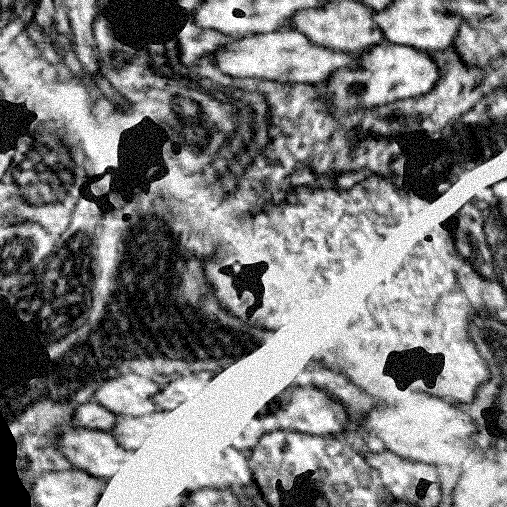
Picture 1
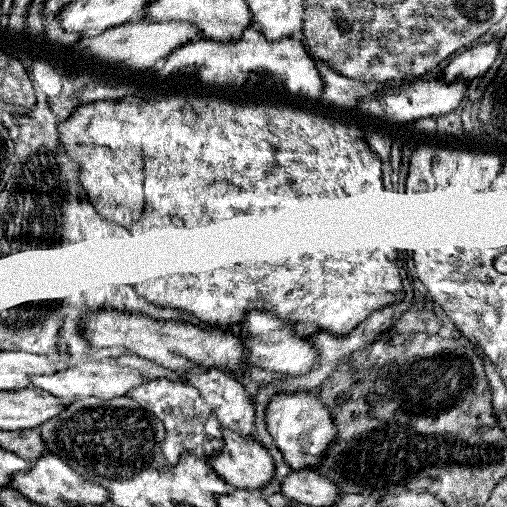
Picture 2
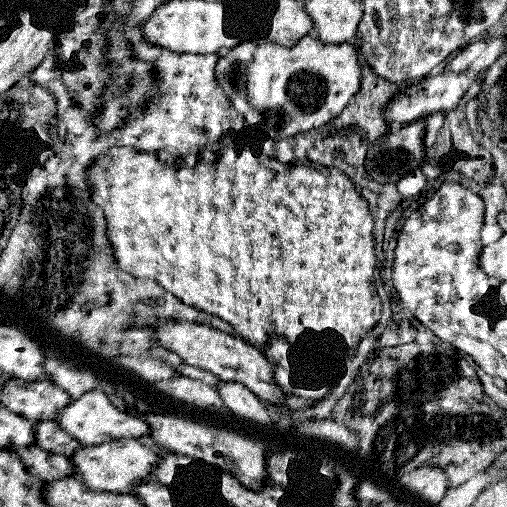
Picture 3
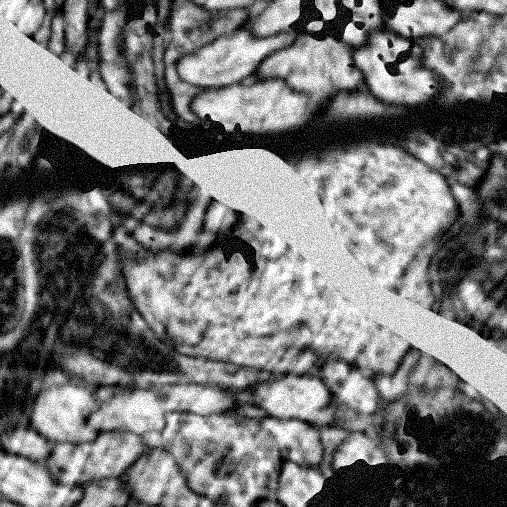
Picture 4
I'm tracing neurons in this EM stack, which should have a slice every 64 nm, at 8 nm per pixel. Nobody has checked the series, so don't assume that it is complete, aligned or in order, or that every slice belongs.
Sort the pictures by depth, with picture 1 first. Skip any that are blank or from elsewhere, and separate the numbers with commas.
1, 4, 3, 2

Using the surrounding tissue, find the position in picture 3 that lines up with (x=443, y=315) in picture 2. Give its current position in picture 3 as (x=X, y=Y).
(x=412, y=322)

